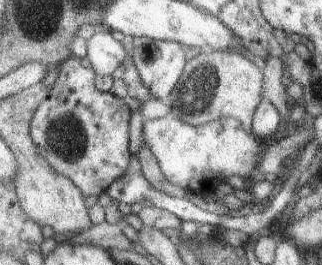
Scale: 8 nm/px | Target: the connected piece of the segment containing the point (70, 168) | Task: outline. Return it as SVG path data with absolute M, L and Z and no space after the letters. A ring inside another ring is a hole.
M81 57L69 59L61 68L49 98L35 114L33 138L43 156L61 174L75 180L87 196L101 196L131 168L133 110L124 97L97 88L99 73L94 67L85 68Z

